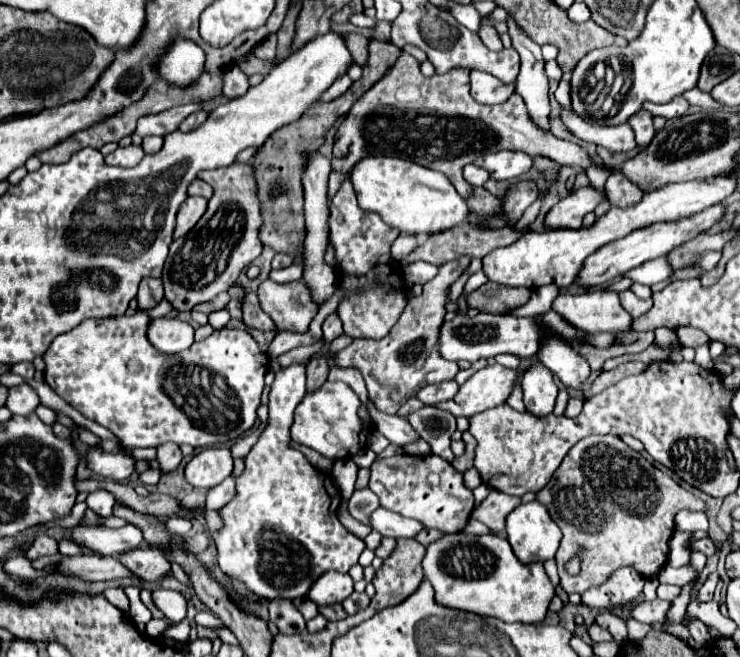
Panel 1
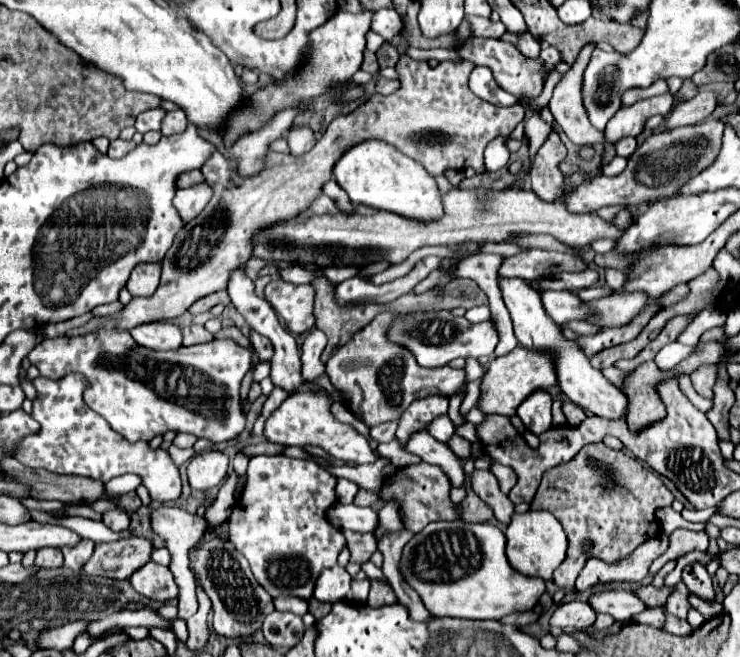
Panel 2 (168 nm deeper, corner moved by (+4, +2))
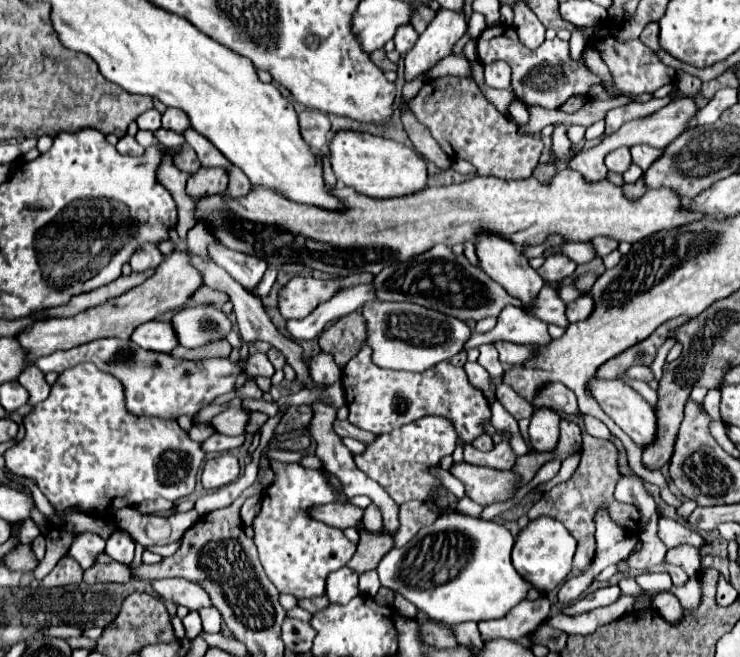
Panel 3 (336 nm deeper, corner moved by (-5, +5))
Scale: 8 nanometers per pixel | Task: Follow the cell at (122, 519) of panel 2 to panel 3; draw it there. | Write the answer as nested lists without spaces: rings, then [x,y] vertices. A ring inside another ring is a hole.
[[[117,528],[117,530],[107,538],[105,552],[107,552],[113,560],[119,560],[119,562],[123,562],[123,564],[131,564],[131,560],[133,560],[133,550],[135,550],[135,542],[133,542],[131,534],[125,532],[123,528]]]

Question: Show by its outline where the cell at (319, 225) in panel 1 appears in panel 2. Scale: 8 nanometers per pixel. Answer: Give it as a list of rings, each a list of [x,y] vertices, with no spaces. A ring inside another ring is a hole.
[[[294,125],[288,133],[288,147],[294,157],[310,151],[314,147],[314,143],[316,143],[316,139],[314,139],[314,133],[308,125]]]

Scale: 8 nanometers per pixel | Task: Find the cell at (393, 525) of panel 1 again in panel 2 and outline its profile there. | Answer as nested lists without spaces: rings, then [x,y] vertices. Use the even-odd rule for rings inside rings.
[[[336,503],[334,507],[328,509],[326,519],[340,531],[348,529],[348,531],[366,533],[366,531],[374,531],[378,527],[378,513],[370,507],[358,507],[354,503],[350,503],[350,505]]]

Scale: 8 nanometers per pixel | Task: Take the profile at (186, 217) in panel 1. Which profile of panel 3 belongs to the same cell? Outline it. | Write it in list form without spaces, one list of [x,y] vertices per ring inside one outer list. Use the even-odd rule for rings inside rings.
[[[201,168],[197,174],[193,174],[187,180],[185,186],[185,194],[199,202],[201,198],[209,198],[209,196],[217,196],[223,194],[227,188],[227,174],[221,168]]]

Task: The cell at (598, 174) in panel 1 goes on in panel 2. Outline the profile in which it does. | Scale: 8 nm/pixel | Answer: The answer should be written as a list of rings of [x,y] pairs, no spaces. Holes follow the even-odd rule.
[[[590,43],[590,45],[586,45],[586,47],[580,51],[580,55],[578,55],[576,63],[572,65],[572,69],[570,69],[570,71],[564,75],[564,79],[556,85],[554,95],[552,95],[548,106],[550,113],[552,113],[554,119],[556,119],[556,123],[562,127],[562,131],[568,135],[568,139],[570,139],[572,143],[576,143],[576,145],[596,145],[596,143],[602,143],[602,145],[605,146],[605,152],[601,162],[601,168],[603,168],[616,156],[616,151],[614,146],[607,143],[604,133],[596,131],[596,129],[590,125],[588,113],[586,113],[584,103],[582,103],[582,93],[580,93],[580,89],[582,89],[582,71],[586,69],[586,63],[590,61],[590,55],[592,55],[594,49],[596,49],[596,45]]]

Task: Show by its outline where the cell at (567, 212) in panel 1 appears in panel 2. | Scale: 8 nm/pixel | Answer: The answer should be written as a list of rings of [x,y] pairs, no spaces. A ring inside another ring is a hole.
[[[706,119],[698,125],[678,127],[664,133],[652,133],[644,139],[644,143],[634,151],[628,159],[628,167],[618,177],[598,175],[588,183],[576,187],[566,201],[566,207],[572,213],[592,213],[604,205],[650,205],[662,197],[676,195],[684,183],[688,183],[694,175],[702,173],[722,149],[722,131],[724,123],[716,119]]]

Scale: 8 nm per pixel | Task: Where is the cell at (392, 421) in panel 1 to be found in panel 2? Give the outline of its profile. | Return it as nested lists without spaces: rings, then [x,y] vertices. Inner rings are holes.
[[[416,433],[406,445],[406,451],[420,455],[426,463],[442,467],[446,477],[450,477],[452,487],[464,487],[466,485],[466,473],[462,469],[460,459],[450,451],[450,447],[438,439],[434,439],[430,433]]]

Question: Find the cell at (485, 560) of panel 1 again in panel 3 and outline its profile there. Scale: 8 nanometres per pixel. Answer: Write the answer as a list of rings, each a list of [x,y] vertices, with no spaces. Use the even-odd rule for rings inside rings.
[[[445,512],[431,526],[421,528],[403,548],[393,548],[391,552],[387,552],[387,556],[383,556],[377,566],[377,572],[381,586],[403,594],[409,602],[417,606],[417,610],[423,610],[433,620],[441,620],[447,624],[459,624],[467,620],[493,620],[505,616],[511,608],[523,602],[527,598],[527,592],[533,588],[513,568],[511,548],[513,536],[505,526],[471,516],[461,516],[455,512]]]

